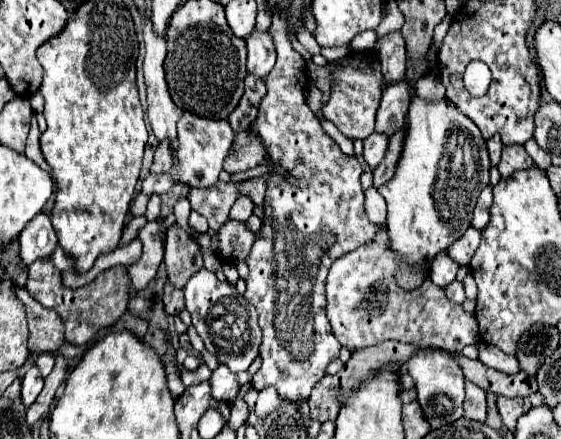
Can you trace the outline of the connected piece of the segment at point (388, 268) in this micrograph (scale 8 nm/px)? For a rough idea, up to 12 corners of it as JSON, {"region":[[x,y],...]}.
{"region":[[382,227],[332,263],[326,315],[350,351],[460,353],[478,321],[428,277],[396,283]]}

